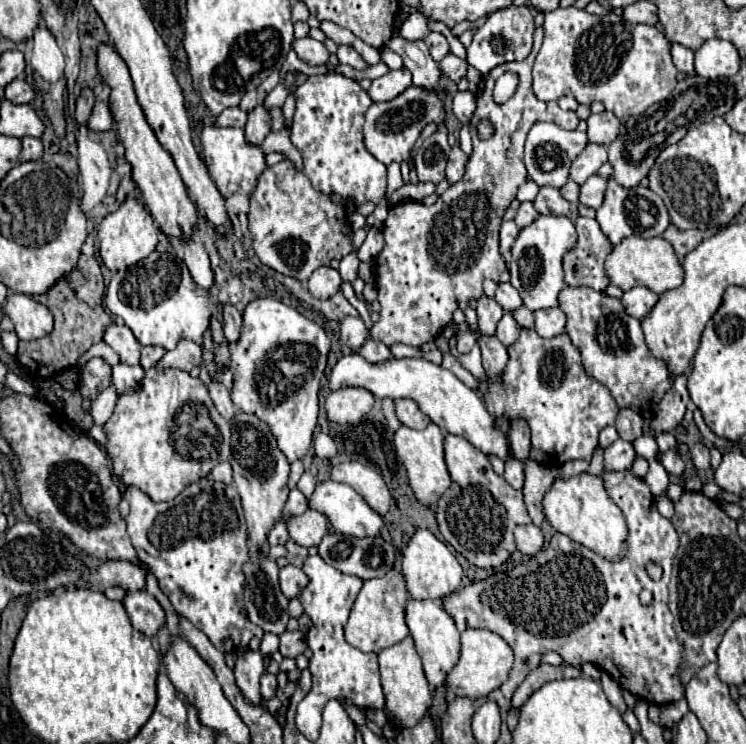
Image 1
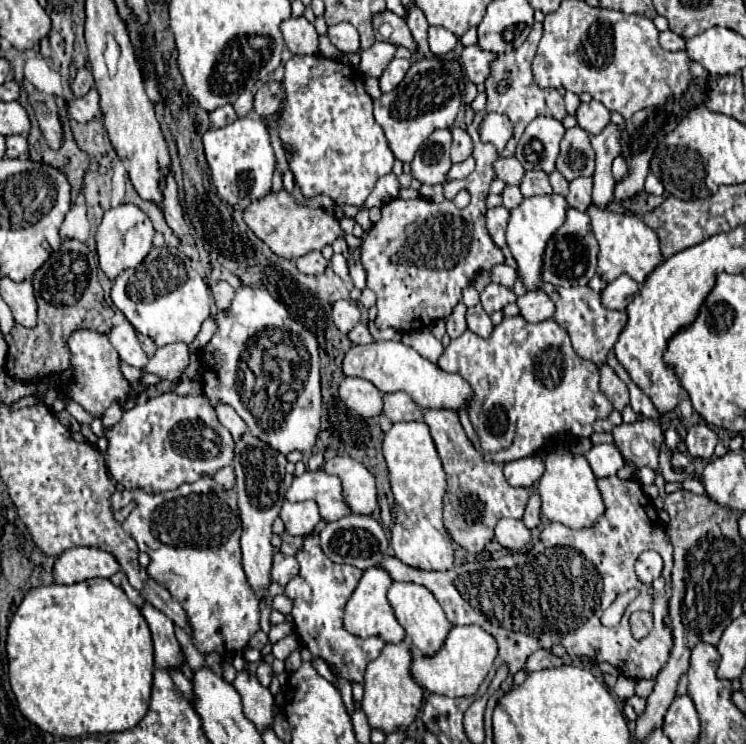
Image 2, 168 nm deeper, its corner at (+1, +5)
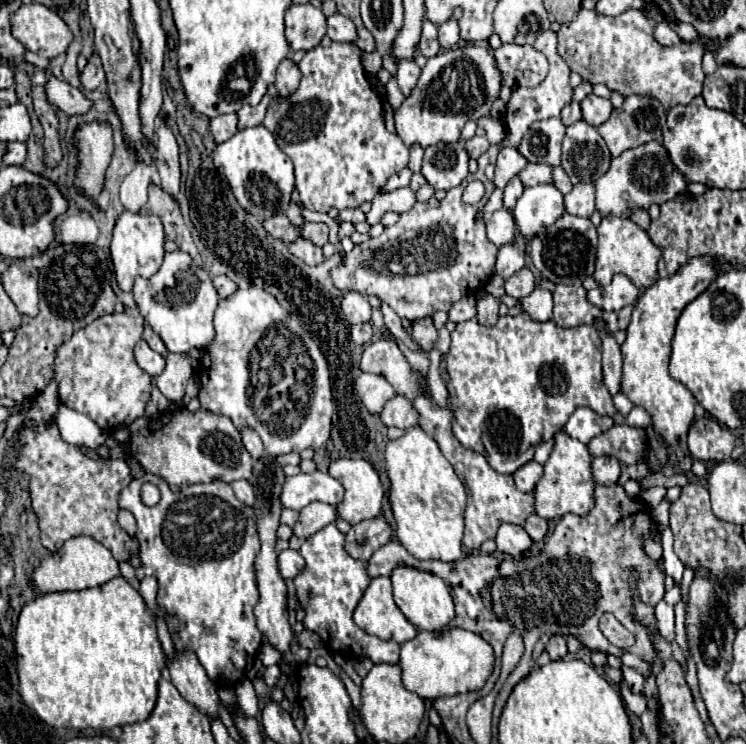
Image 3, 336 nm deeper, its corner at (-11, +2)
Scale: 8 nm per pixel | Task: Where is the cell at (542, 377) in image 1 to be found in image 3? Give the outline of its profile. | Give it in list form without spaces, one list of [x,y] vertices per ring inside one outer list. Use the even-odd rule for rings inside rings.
[[[526,312],[518,316],[502,316],[494,326],[482,326],[478,320],[456,324],[450,332],[452,342],[446,354],[446,378],[450,392],[450,408],[454,414],[452,432],[462,446],[482,454],[486,462],[500,474],[514,474],[520,466],[532,460],[534,448],[550,440],[570,418],[576,406],[588,406],[598,414],[614,416],[608,388],[604,388],[600,364],[600,338],[598,332],[580,324],[576,328],[560,328],[552,320],[536,322]]]

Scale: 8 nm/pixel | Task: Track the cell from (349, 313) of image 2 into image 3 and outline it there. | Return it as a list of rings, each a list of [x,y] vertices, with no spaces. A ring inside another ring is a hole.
[[[346,292],[342,298],[342,312],[350,324],[362,324],[362,322],[370,322],[372,308],[362,294]]]

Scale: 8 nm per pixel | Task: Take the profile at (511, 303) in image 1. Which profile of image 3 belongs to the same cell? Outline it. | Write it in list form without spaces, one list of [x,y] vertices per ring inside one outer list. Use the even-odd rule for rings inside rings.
[[[504,244],[498,248],[498,260],[496,260],[496,274],[500,274],[504,280],[508,280],[514,272],[524,268],[524,256],[514,244]]]

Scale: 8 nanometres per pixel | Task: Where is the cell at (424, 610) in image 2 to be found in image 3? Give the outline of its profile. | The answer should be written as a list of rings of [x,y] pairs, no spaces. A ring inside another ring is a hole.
[[[396,566],[390,574],[390,580],[392,580],[396,606],[416,628],[432,630],[432,632],[442,632],[444,628],[448,628],[450,620],[454,618],[454,604],[448,586],[444,584],[444,580],[440,580],[440,576],[412,566]]]

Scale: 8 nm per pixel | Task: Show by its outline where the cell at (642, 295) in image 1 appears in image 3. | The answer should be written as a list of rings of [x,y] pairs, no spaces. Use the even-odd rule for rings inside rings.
[[[616,274],[612,282],[606,286],[588,290],[588,300],[600,310],[608,312],[618,312],[626,304],[636,302],[636,298],[638,298],[638,288],[624,274]]]

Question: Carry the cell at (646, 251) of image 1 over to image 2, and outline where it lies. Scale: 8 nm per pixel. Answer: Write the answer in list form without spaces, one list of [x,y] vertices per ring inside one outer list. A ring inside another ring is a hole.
[[[594,205],[588,209],[588,215],[592,219],[592,229],[594,235],[600,243],[600,255],[598,255],[598,269],[596,273],[604,281],[614,281],[620,275],[630,275],[634,281],[644,283],[648,275],[660,265],[662,253],[660,253],[660,241],[648,225],[636,215],[622,215],[622,213],[612,213],[612,211],[602,211],[596,209]]]

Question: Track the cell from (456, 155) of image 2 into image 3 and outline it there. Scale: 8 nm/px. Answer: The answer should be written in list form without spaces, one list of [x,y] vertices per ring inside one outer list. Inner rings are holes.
[[[474,136],[472,140],[466,142],[466,150],[470,154],[470,158],[478,158],[480,154],[484,154],[488,150],[488,140],[484,136]]]

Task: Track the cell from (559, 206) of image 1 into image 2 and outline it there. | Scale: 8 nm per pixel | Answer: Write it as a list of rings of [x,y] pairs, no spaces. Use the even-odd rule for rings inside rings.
[[[528,171],[522,179],[520,191],[524,197],[536,197],[552,193],[552,187],[548,185],[548,175],[544,171]]]

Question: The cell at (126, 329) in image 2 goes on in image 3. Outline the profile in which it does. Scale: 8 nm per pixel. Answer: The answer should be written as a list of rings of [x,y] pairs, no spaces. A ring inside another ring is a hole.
[[[140,340],[140,342],[136,344],[134,354],[136,354],[136,362],[138,362],[138,366],[140,366],[142,370],[146,370],[150,376],[158,376],[158,374],[164,370],[166,358],[164,358],[162,354],[154,352],[144,340]]]

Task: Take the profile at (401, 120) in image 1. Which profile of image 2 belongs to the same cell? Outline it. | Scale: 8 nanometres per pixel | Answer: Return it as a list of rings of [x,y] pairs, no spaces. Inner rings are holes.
[[[420,59],[408,69],[402,83],[374,101],[374,119],[382,127],[388,147],[400,161],[412,161],[416,149],[436,129],[448,129],[464,101],[464,73],[456,61]]]

